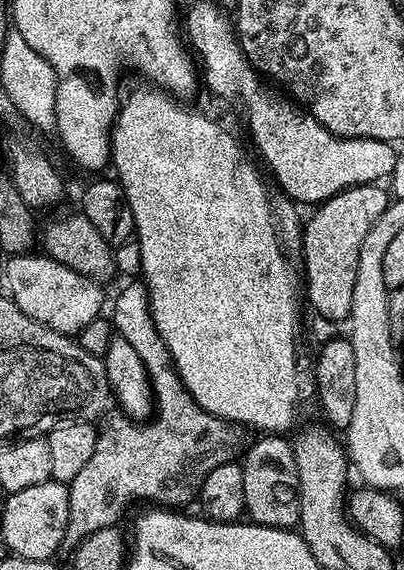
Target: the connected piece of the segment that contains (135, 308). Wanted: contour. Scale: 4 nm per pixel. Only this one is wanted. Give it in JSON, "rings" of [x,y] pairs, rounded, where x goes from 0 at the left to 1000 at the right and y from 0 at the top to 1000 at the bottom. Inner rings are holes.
{"rings":[[[319,491],[309,504],[290,516],[290,525],[277,525],[275,544],[280,537],[280,551],[275,549],[275,563],[282,581],[304,595],[314,596],[314,604],[324,604],[324,611],[334,611],[334,618],[344,623],[344,632],[354,635],[364,646],[364,660],[369,661],[369,672],[379,675],[379,702],[384,707],[384,732],[371,747],[337,747],[342,744],[327,732],[307,723],[270,723],[248,735],[245,753],[240,756],[240,770],[235,772],[235,793],[225,793],[225,807],[215,807],[213,818],[196,826],[196,835],[186,835],[186,842],[168,847],[171,856],[171,925],[166,933],[156,940],[151,949],[151,965],[161,968],[176,968],[196,953],[203,951],[215,940],[225,940],[225,933],[245,933],[245,926],[265,926],[267,923],[292,921],[302,912],[300,907],[319,895],[319,886],[327,881],[369,881],[359,884],[386,884],[399,891],[458,891],[468,879],[490,872],[502,842],[512,842],[512,835],[522,828],[532,828],[532,821],[542,821],[542,814],[562,814],[564,811],[587,811],[589,805],[604,798],[611,784],[619,781],[621,768],[611,760],[609,749],[597,747],[587,740],[572,737],[552,737],[542,730],[522,730],[522,723],[512,723],[502,716],[493,716],[493,709],[483,709],[483,702],[463,688],[463,681],[453,674],[448,661],[438,658],[438,647],[433,639],[423,632],[423,618],[413,618],[413,604],[403,604],[403,589],[394,589],[394,582],[384,575],[384,561],[374,554],[369,546],[369,507],[349,491]]]}

